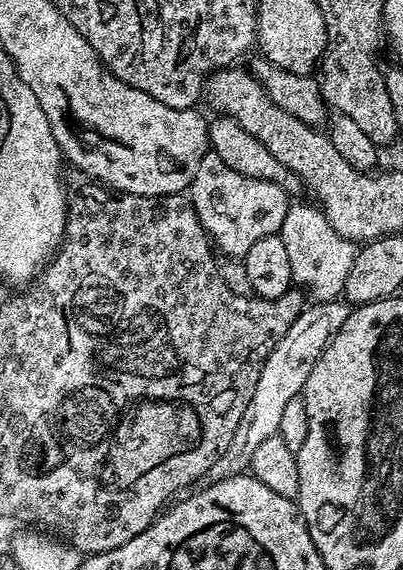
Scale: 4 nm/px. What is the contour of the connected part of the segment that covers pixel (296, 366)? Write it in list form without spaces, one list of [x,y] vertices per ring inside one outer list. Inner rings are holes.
[[[338,298],[314,302],[302,309],[296,322],[292,322],[288,334],[284,334],[284,338],[276,342],[272,354],[268,354],[260,370],[260,382],[256,382],[256,390],[252,390],[252,399],[244,409],[244,418],[240,418],[240,426],[236,426],[236,434],[232,434],[232,442],[228,442],[228,450],[224,450],[224,454],[212,466],[209,475],[214,480],[245,473],[260,442],[264,442],[264,438],[278,435],[284,405],[302,394],[302,387],[308,382],[308,374],[312,374],[312,366],[316,366],[320,354],[338,333],[340,326],[344,326],[351,311],[351,305]]]

